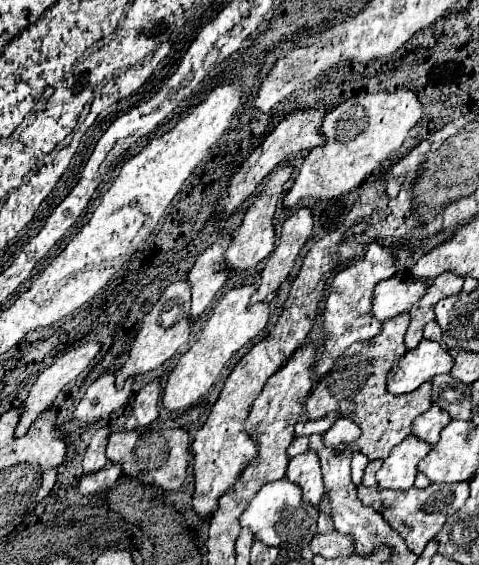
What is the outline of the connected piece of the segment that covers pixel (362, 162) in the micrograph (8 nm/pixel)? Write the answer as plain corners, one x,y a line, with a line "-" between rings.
410,89
392,93
362,93
340,103
322,123
326,143
310,151
296,175
294,187
284,197
284,205
294,207
298,201
306,199
334,199
362,185
364,179
368,179
374,169
390,157
390,153
400,149
408,131
422,115
422,103

